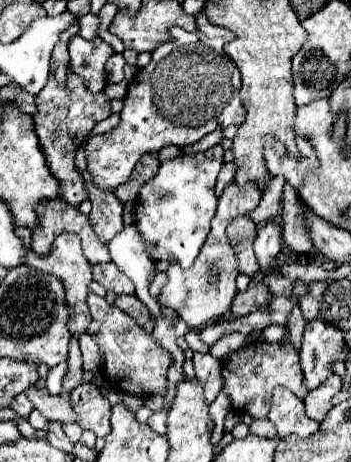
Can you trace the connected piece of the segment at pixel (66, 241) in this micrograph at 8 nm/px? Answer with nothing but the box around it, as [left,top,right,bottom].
[24,233,92,339]

